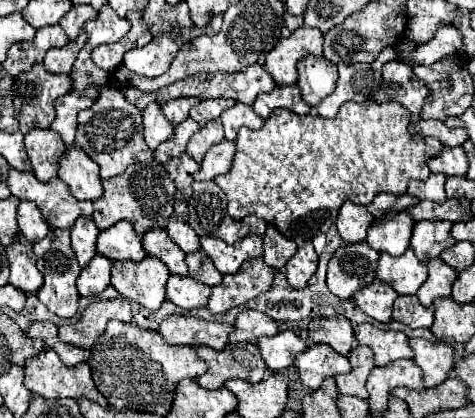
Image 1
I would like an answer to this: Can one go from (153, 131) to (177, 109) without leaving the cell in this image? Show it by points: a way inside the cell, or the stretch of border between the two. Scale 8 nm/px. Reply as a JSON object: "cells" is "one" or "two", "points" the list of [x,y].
{"cells":"two","points":[[161,105],[162,112],[164,113],[166,120],[170,122],[170,124],[174,127]]}

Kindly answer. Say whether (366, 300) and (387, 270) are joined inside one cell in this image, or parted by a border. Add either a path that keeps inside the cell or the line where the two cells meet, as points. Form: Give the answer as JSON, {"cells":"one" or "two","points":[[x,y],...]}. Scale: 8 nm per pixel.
{"cells":"two","points":[[376,279],[378,279],[380,282],[383,282],[385,285],[391,286],[399,295]]}

